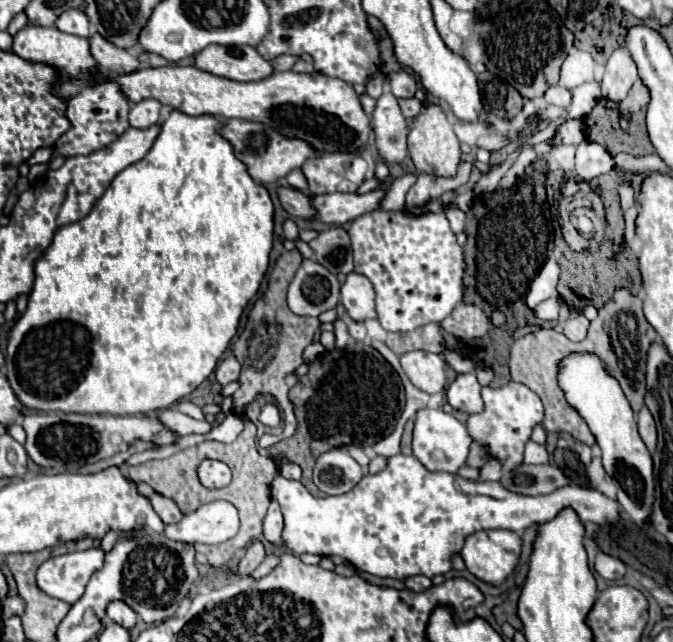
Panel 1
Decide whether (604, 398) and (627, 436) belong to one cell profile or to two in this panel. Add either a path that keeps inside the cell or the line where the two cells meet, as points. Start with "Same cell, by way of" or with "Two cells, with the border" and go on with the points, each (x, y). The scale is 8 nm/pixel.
Same cell, by way of (618, 417)

